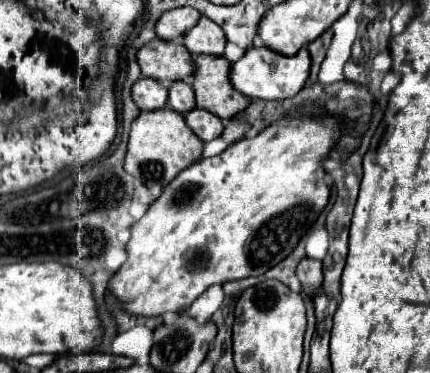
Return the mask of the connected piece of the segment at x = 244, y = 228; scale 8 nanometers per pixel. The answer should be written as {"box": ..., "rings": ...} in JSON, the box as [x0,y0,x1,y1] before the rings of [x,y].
{"box":[109,117,339,317],"rings":[[[283,117],[279,121],[275,121],[273,125],[269,125],[267,129],[263,129],[259,135],[255,137],[245,137],[233,145],[229,145],[221,155],[209,157],[209,159],[199,159],[197,163],[189,165],[185,171],[181,171],[171,183],[167,183],[163,187],[163,193],[159,199],[155,199],[149,207],[149,211],[131,227],[131,239],[127,243],[127,261],[117,269],[117,273],[109,279],[109,293],[117,297],[117,301],[121,303],[121,309],[125,313],[131,315],[139,315],[139,317],[157,317],[163,315],[165,311],[173,311],[173,313],[185,313],[193,301],[211,285],[223,285],[227,281],[237,281],[243,277],[251,277],[251,275],[263,275],[267,269],[275,267],[281,259],[285,259],[285,255],[289,255],[297,241],[301,239],[301,235],[307,233],[307,229],[315,223],[315,219],[319,217],[319,213],[323,211],[323,207],[329,201],[329,187],[323,181],[323,165],[321,161],[325,159],[325,155],[329,153],[329,149],[335,145],[335,141],[339,139],[339,123],[335,117],[319,117],[319,119],[305,119],[305,117]]]}

